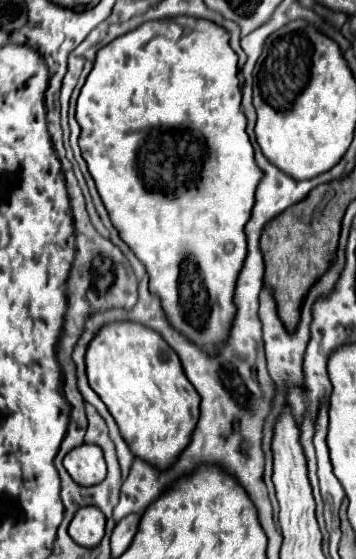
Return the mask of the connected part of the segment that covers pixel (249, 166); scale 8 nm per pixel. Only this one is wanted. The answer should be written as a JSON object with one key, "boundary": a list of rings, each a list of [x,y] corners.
{"boundary":[[[175,16],[145,22],[139,28],[115,38],[107,46],[97,52],[93,70],[89,72],[81,94],[77,98],[77,122],[81,126],[79,146],[87,168],[97,184],[101,200],[109,212],[113,226],[119,230],[119,236],[129,244],[129,248],[137,254],[137,258],[145,264],[149,272],[149,288],[153,294],[161,298],[161,306],[167,312],[169,322],[189,336],[195,344],[205,348],[207,352],[217,352],[231,330],[231,320],[235,314],[233,306],[233,292],[237,276],[243,268],[243,260],[247,254],[247,240],[245,240],[245,224],[251,218],[251,208],[255,204],[255,190],[263,176],[261,168],[255,164],[253,146],[245,132],[247,118],[241,112],[241,90],[237,80],[237,54],[229,46],[229,34],[225,28],[217,26],[211,20],[191,18],[191,16]]]}

